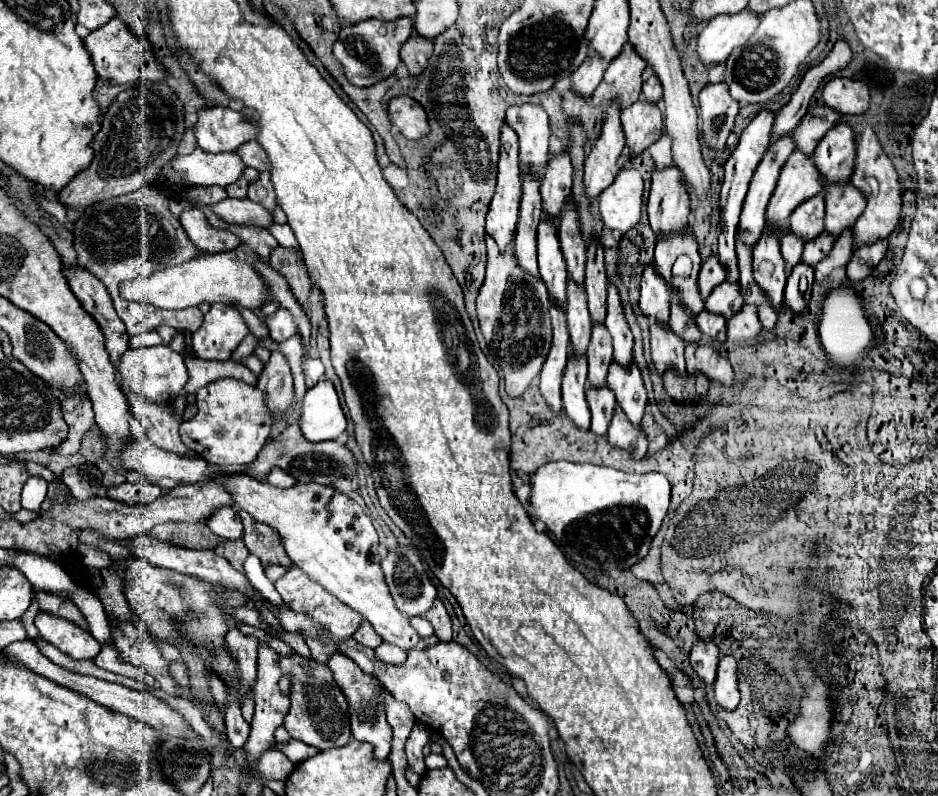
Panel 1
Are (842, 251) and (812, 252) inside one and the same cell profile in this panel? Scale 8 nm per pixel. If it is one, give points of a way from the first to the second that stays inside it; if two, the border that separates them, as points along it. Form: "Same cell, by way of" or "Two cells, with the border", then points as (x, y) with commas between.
Two cells, with the border (814, 269), (822, 260), (824, 260), (824, 258), (826, 258), (826, 256), (828, 256), (828, 254), (830, 254), (835, 239)

